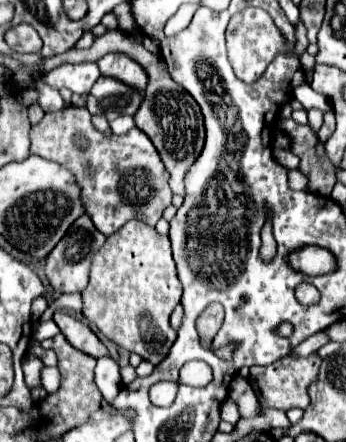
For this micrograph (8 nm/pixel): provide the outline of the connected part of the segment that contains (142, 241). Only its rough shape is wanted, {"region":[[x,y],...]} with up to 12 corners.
{"region":[[128,221],[96,253],[82,313],[160,365],[182,283],[170,239]]}

